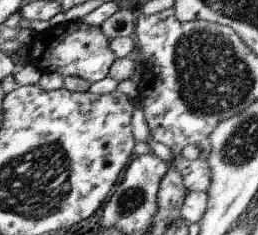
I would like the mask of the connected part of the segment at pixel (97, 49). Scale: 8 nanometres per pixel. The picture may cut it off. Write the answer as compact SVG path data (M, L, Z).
M82 20L65 22L50 27L45 32L34 32L31 42L27 45L28 63L34 65L40 73L59 73L61 77L76 76L97 82L107 76L110 64L115 55L110 51L109 40L102 33L100 26L84 23Z

